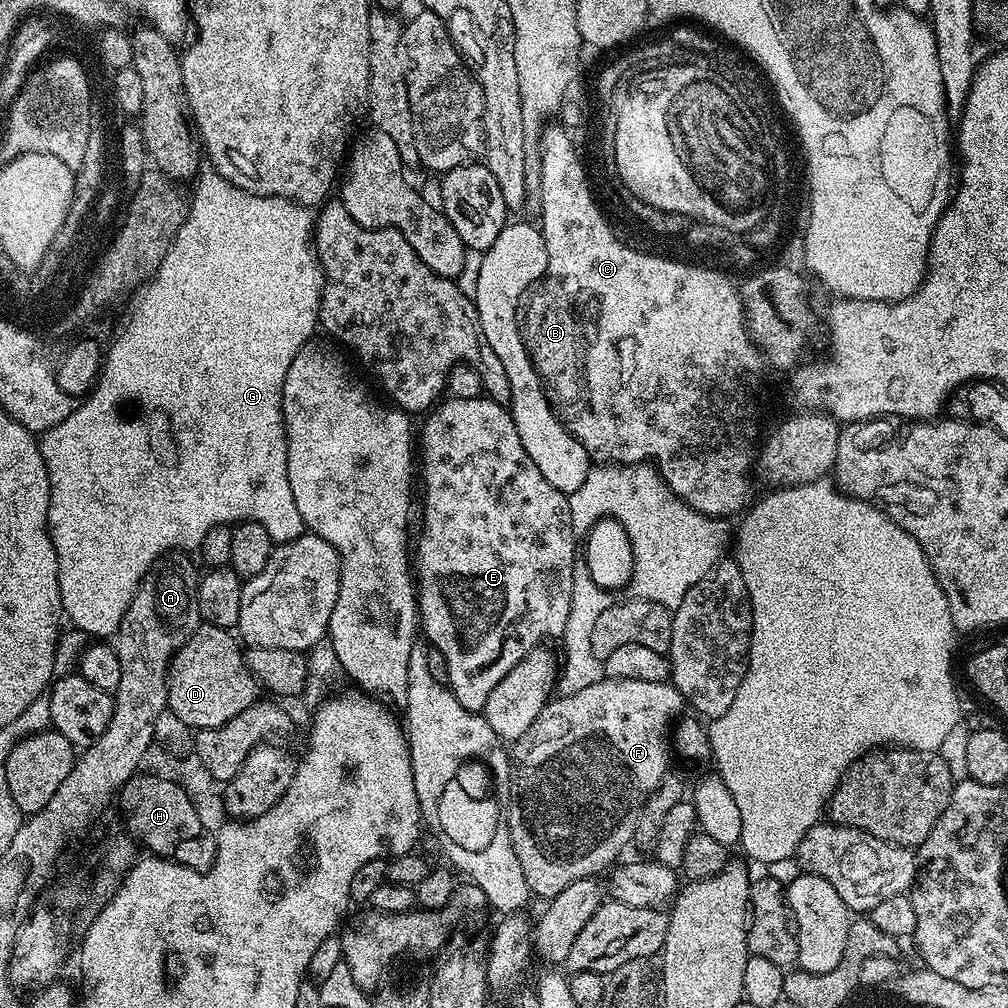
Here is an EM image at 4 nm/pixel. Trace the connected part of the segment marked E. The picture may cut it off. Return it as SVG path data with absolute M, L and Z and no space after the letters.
M483 395L475 396L474 398L444 398L423 417L423 420L424 425L421 428L419 425L418 428L418 476L419 479L420 476L424 479L424 529L420 532L420 541L417 544L415 541L414 544L414 584L418 589L418 624L422 629L423 635L424 632L428 635L426 637L427 643L433 649L441 651L442 657L446 658L446 665L449 670L448 687L452 689L454 698L458 698L458 702L462 702L462 706L466 706L466 710L483 713L494 686L498 686L498 682L502 682L502 678L506 678L506 674L510 674L510 670L514 670L514 666L518 666L518 662L522 662L522 658L526 658L526 654L530 654L536 648L541 647L547 641L544 640L547 636L563 637L566 618L570 618L570 594L574 586L574 570L578 563L578 544L576 548L578 536L577 533L572 531L568 496L562 490L554 490L554 486L550 486L550 482L546 482L546 478L542 478L542 470L538 470L538 466L534 466L530 454L526 454L526 446L522 446L522 438L518 438L518 430L512 421L511 411L505 405L489 400Z

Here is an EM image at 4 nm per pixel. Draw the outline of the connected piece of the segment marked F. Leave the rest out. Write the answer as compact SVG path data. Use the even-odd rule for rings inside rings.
M602 679L594 682L594 686L586 686L570 696L560 696L549 700L548 705L534 718L530 730L522 734L510 748L510 775L508 777L508 795L506 797L506 815L510 826L510 840L514 842L514 852L518 854L518 862L522 862L522 870L526 874L526 882L533 893L543 898L551 898L562 894L566 886L579 880L599 877L599 872L611 869L617 863L620 851L633 843L635 827L638 825L644 804L658 790L665 776L669 775L668 748L670 752L670 726L675 725L678 717L685 711L686 701L671 682L642 682L641 680Z

